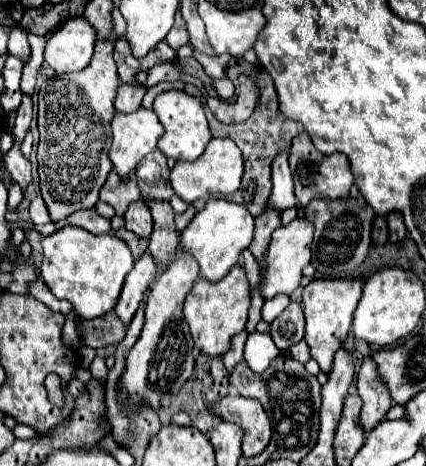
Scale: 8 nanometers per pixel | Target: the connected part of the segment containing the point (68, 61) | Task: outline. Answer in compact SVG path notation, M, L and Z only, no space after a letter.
M76 17L64 23L46 43L44 61L56 73L82 71L94 53L96 33L90 23L82 17Z

